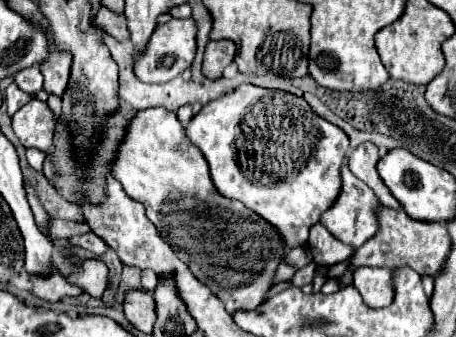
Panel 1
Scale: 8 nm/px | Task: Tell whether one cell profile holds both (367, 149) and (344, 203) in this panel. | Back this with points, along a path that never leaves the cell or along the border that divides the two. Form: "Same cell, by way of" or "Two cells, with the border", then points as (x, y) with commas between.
Two cells, with the border (347, 160), (351, 172), (371, 188), (379, 199), (380, 205)

